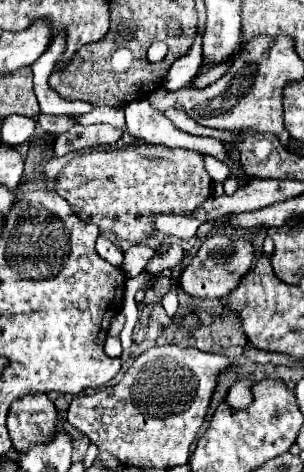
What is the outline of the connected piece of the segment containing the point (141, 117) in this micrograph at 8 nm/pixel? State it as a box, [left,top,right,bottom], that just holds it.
[126,100,252,188]

